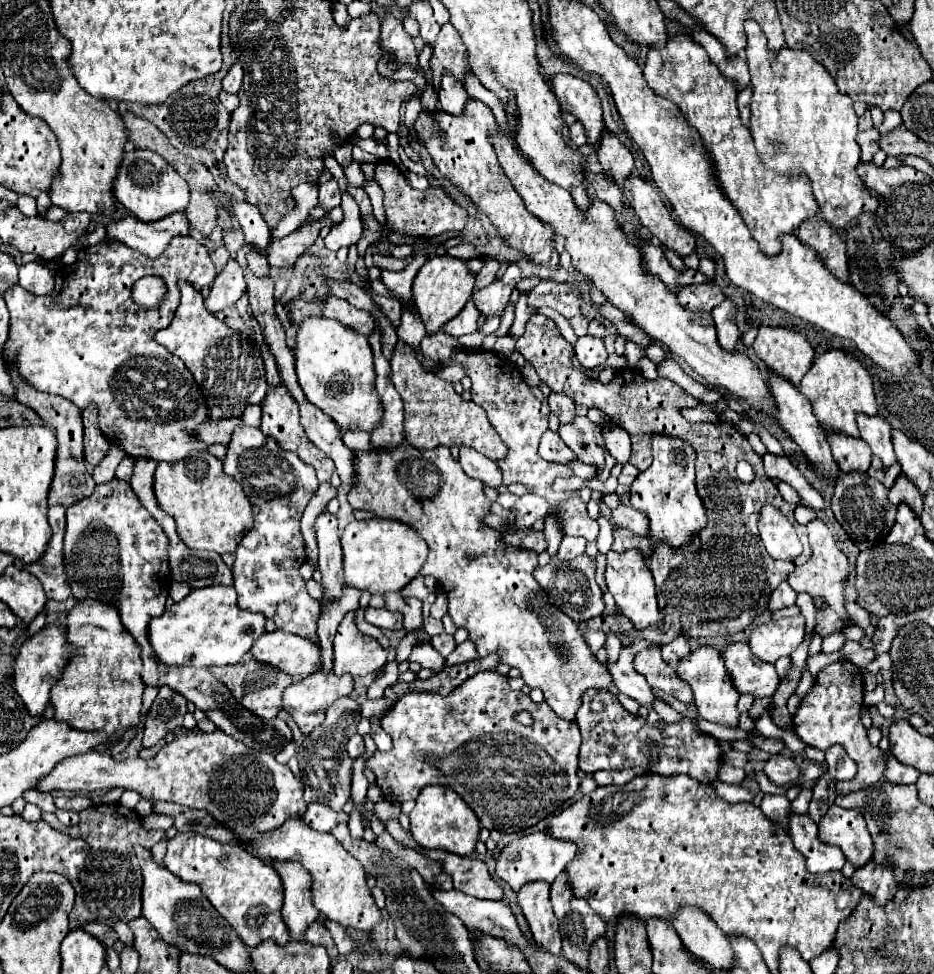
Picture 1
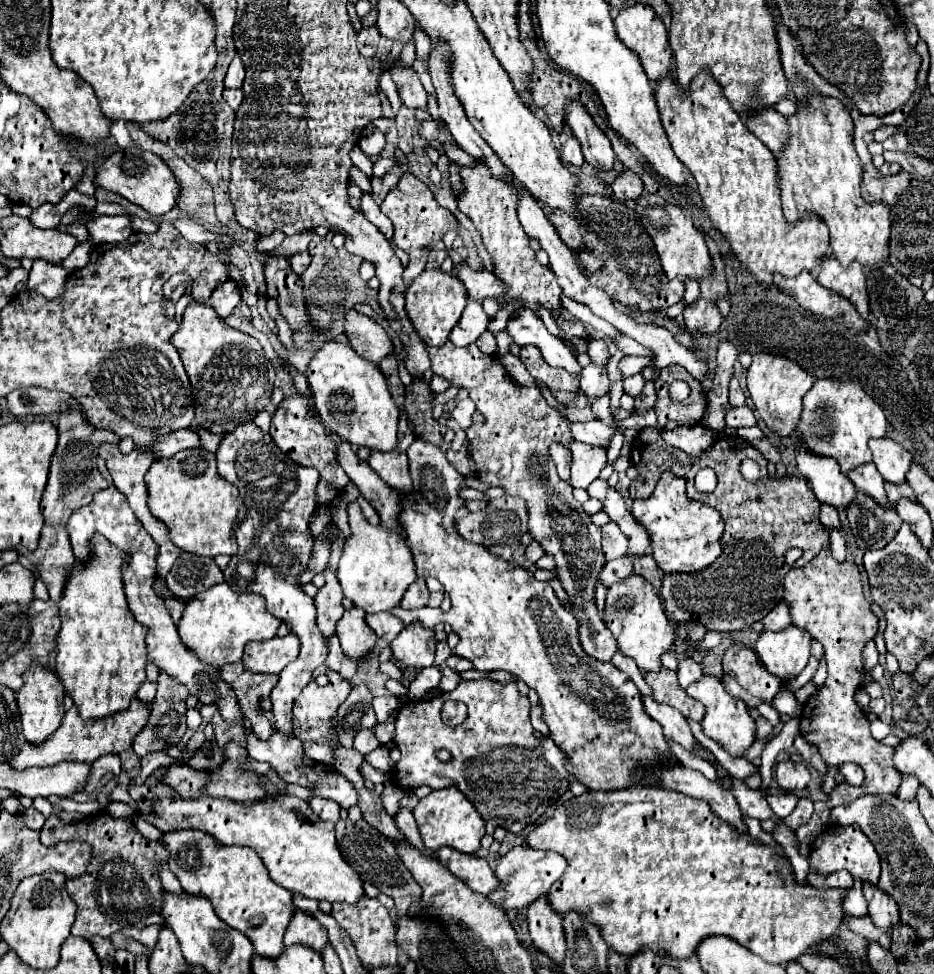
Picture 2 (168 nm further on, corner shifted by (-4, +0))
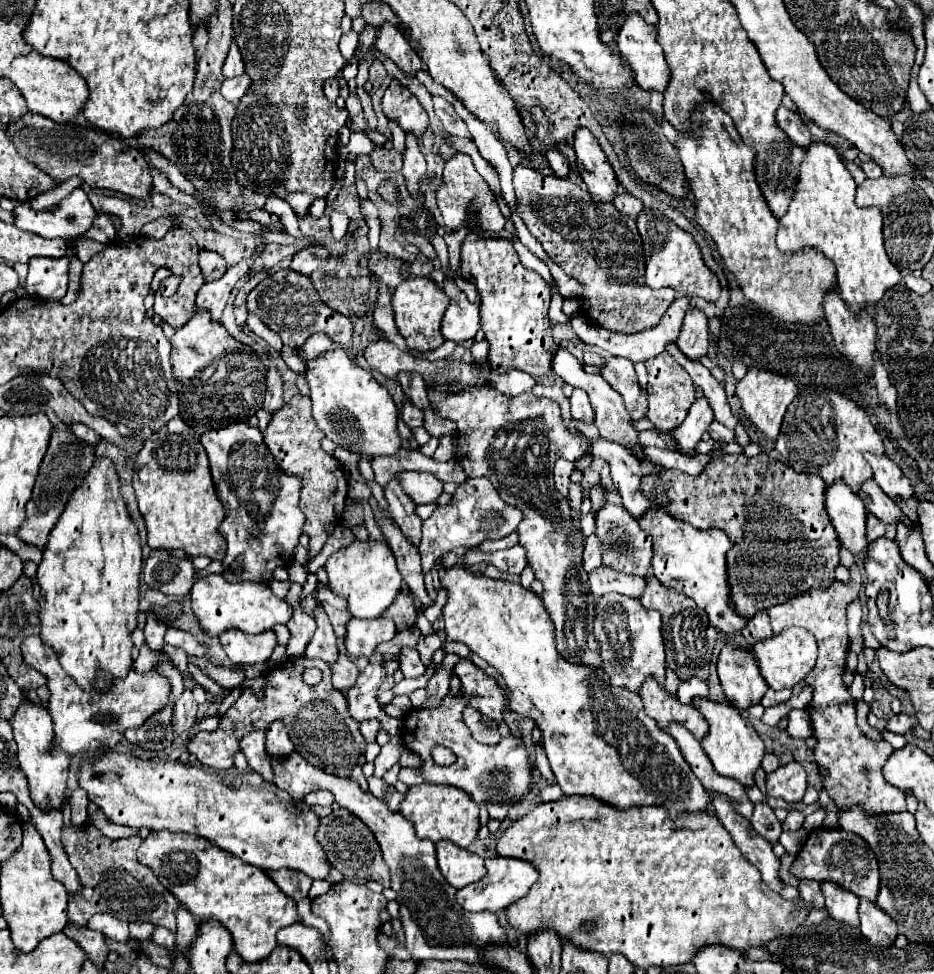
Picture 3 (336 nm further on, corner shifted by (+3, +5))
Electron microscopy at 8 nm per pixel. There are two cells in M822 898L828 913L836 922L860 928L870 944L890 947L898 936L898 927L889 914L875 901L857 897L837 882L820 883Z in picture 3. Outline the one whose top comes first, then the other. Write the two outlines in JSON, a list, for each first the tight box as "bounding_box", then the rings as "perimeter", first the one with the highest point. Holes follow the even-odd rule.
[{"bounding_box":[820,880,860,927],"perimeter":[[[830,880],[821,882],[820,889],[830,917],[836,922],[858,927],[860,897]]]},{"bounding_box":[858,897,898,947],"perimeter":[[[860,897],[858,917],[858,928],[870,944],[880,947],[894,944],[893,941],[898,936],[897,924],[875,901]]]}]

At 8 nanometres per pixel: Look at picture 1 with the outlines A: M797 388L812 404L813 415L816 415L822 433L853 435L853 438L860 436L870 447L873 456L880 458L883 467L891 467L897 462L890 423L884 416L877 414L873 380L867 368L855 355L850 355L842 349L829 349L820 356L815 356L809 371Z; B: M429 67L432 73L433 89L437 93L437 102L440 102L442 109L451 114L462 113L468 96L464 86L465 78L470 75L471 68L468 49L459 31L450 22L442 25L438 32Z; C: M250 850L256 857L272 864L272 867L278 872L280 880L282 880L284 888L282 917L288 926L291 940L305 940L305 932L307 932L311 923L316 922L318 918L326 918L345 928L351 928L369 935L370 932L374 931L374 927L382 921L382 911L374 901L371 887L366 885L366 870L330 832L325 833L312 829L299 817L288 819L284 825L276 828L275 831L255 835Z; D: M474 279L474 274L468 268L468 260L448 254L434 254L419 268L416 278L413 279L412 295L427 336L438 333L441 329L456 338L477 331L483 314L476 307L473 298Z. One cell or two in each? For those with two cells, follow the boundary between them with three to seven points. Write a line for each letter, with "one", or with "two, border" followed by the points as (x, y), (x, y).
A: two, border (876, 414), (858, 413), (855, 416), (859, 435)
B: two, border (463, 85), (454, 76), (447, 73), (440, 80), (438, 94)
C: two, border (266, 861), (272, 858), (279, 861), (297, 861), (311, 875), (312, 904), (321, 917)
D: two, border (472, 298), (457, 313), (442, 328)

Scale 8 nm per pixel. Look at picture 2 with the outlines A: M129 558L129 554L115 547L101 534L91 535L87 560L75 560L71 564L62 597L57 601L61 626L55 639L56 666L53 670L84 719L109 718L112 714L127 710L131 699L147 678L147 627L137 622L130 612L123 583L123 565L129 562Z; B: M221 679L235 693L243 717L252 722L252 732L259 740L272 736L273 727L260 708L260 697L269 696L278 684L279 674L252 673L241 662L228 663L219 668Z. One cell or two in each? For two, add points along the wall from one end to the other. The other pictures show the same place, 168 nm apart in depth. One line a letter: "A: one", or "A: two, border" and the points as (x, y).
A: one
B: one

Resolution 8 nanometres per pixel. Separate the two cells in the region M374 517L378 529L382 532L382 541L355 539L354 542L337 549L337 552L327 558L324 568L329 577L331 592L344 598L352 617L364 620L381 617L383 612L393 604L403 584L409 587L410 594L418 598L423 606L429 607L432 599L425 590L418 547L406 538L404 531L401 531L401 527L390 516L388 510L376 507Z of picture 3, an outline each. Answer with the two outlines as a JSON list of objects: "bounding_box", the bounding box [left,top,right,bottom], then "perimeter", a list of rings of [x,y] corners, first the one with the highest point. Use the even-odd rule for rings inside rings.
[{"bounding_box":[374,507,432,607],"perimeter":[[[376,507],[374,517],[378,529],[382,532],[383,541],[393,550],[403,583],[409,587],[410,594],[414,598],[418,598],[423,606],[429,607],[432,604],[432,599],[425,590],[418,547],[415,547],[411,540],[406,538],[404,531],[401,531],[401,527],[390,516],[388,510]]]},{"bounding_box":[324,539,404,620],"perimeter":[[[355,539],[348,546],[337,549],[337,552],[331,554],[324,568],[329,577],[331,592],[344,598],[348,611],[354,618],[372,620],[381,617],[383,612],[393,604],[404,584],[393,550],[383,540]]]}]

